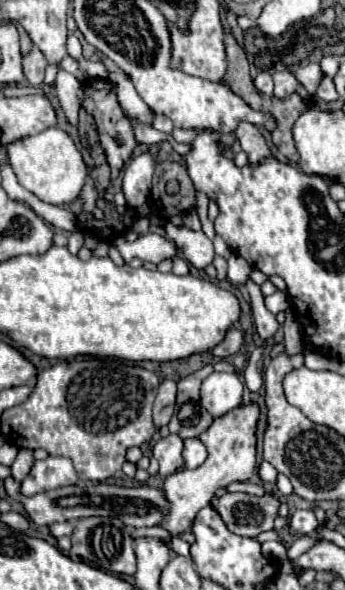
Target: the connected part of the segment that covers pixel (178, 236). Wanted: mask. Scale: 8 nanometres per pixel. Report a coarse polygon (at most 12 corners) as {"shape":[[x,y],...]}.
{"shape":[[165,221],[167,237],[193,267],[205,269],[215,257],[203,231]]}

